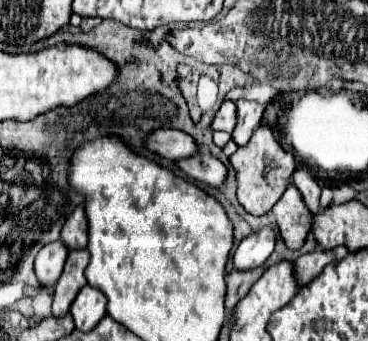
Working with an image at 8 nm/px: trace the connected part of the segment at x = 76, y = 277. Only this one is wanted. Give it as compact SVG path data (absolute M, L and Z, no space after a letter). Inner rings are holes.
M72 250L68 254L64 272L62 272L58 284L54 286L54 304L52 304L54 316L68 314L70 304L74 302L74 298L78 296L82 286L86 286L84 268L88 266L88 260L90 260L88 250Z

